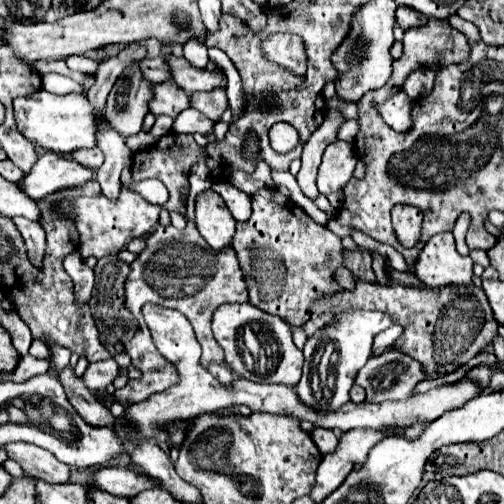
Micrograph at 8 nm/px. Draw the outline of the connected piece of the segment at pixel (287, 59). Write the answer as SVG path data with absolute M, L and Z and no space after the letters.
M271 34L261 42L263 56L281 64L285 70L293 74L303 74L307 70L307 54L303 48L303 40L295 34Z

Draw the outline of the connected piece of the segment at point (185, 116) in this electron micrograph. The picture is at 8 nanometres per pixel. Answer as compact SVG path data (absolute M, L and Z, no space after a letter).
M187 108L187 110L183 110L175 118L173 132L177 132L177 134L203 134L203 136L211 136L213 134L213 122L207 116L203 116L199 110Z

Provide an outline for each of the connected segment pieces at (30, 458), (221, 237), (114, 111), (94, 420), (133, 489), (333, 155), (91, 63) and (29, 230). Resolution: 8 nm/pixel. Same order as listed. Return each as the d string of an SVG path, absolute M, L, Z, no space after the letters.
M7 444L5 446L11 460L15 460L25 474L51 482L51 484L63 484L69 482L71 470L67 464L55 460L51 452L35 446L35 444Z
M205 190L195 198L195 224L199 234L215 250L229 246L235 234L235 220L231 212L223 198L213 190Z
M131 62L123 74L117 78L109 98L105 116L115 132L129 138L141 132L143 118L149 112L149 102L153 100L153 84L143 78L139 62Z
M71 366L61 372L61 384L65 388L65 394L71 406L79 412L79 416L87 424L91 426L113 426L115 424L115 418L111 416L111 412L103 404L99 404L99 400L89 388L85 388L83 380L77 380L73 376Z
M129 466L101 468L95 472L91 484L95 484L99 490L107 490L115 496L125 496L125 498L133 498L143 490L155 488L155 484L147 476L135 472Z
M329 144L323 152L323 162L319 166L317 186L323 196L339 192L347 180L353 176L357 164L357 152L353 144Z
M69 56L65 58L65 64L69 70L77 70L77 72L83 72L83 74L89 74L93 76L95 68L99 66L97 60L91 60L91 58L85 58L85 56Z
M13 218L23 240L27 246L27 256L35 268L43 266L43 256L45 256L45 230L41 224L35 224L33 220L27 218Z

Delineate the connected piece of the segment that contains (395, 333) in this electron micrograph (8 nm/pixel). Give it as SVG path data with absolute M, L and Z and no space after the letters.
M391 326L391 328L383 330L383 332L379 332L379 334L375 336L375 340L373 340L371 352L373 352L375 356L381 354L381 352L387 350L389 346L393 346L393 342L395 342L401 334L403 334L403 328L401 328L401 326Z

